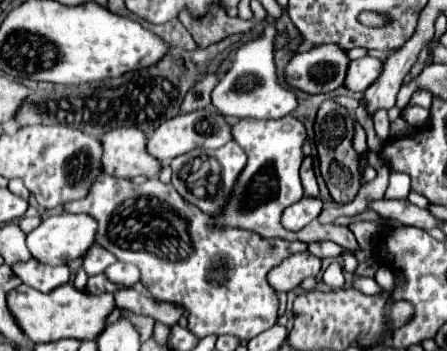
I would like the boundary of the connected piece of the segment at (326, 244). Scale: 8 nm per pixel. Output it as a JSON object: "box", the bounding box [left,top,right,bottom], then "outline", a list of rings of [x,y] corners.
{"box":[309,240,343,258],"outline":[[[317,240],[317,242],[309,242],[309,252],[317,258],[331,258],[331,256],[341,256],[343,248],[339,248],[331,240]]]}

